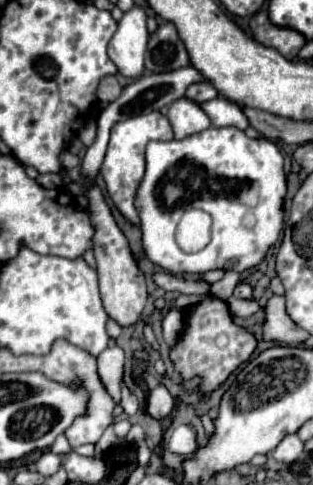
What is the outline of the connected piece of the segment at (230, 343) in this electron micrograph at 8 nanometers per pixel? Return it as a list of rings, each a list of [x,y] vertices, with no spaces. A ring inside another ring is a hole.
[[[209,297],[203,303],[197,303],[189,307],[185,315],[185,329],[177,341],[177,345],[171,349],[171,359],[175,363],[175,369],[183,375],[183,379],[191,379],[199,375],[203,379],[201,391],[209,393],[217,389],[231,371],[235,371],[243,361],[247,361],[257,345],[257,339],[237,327],[231,319],[231,313],[227,309],[227,303],[215,297]]]

